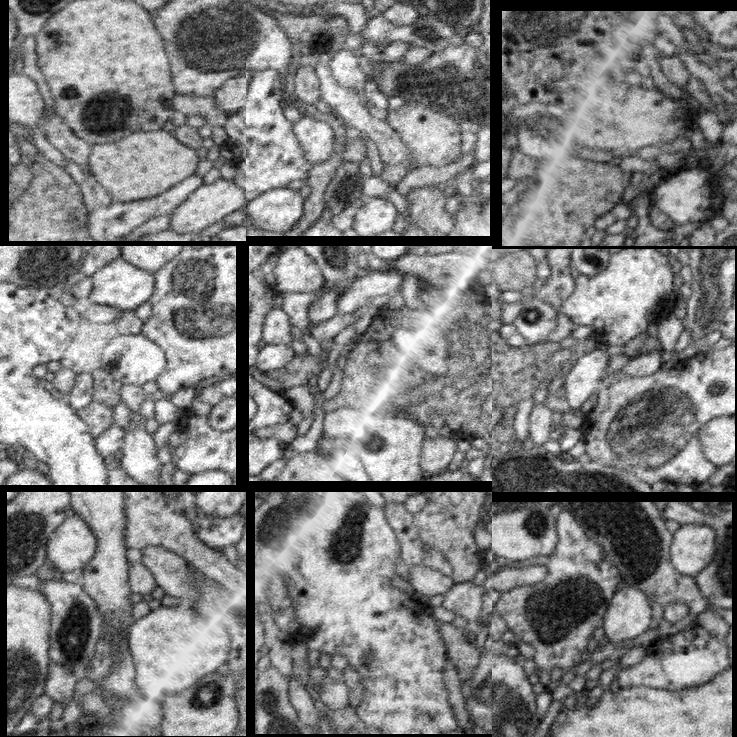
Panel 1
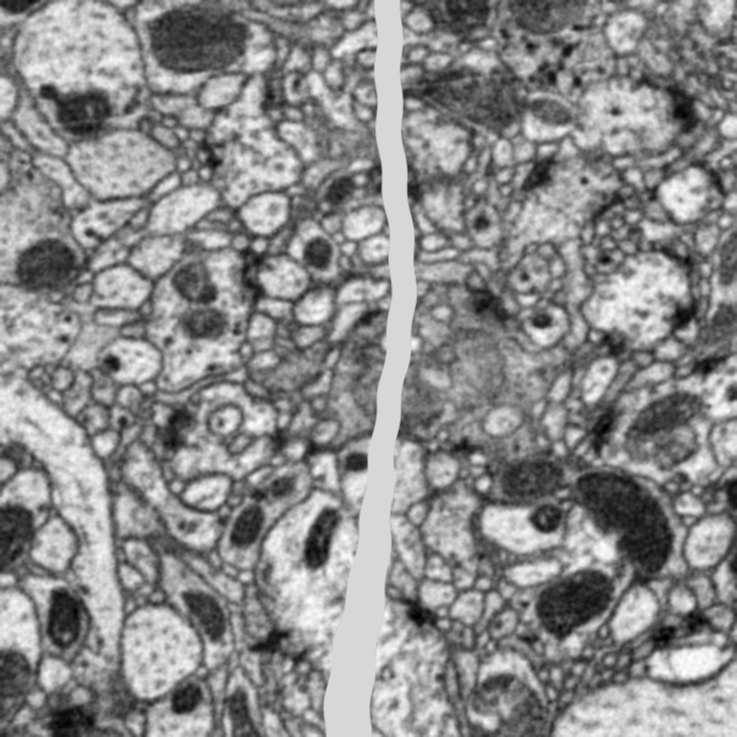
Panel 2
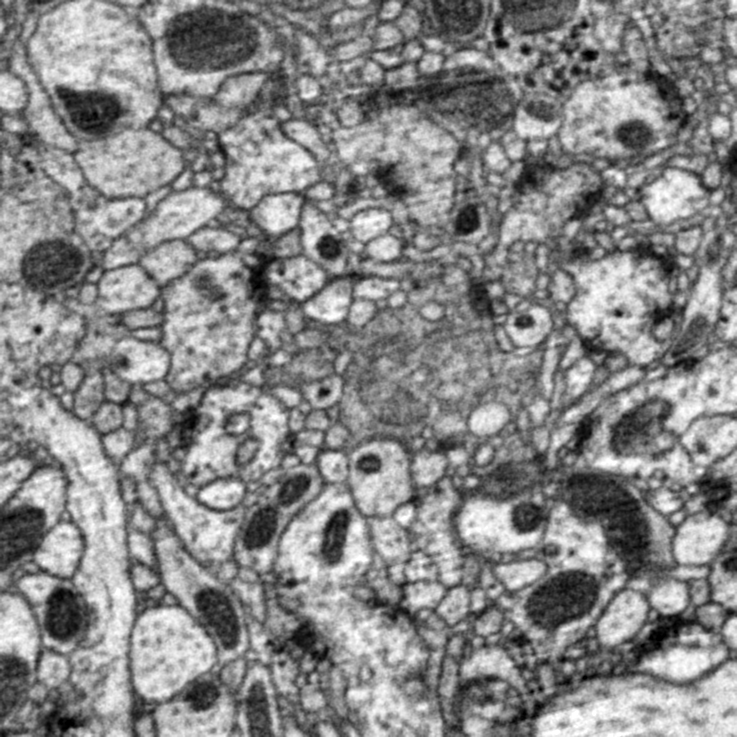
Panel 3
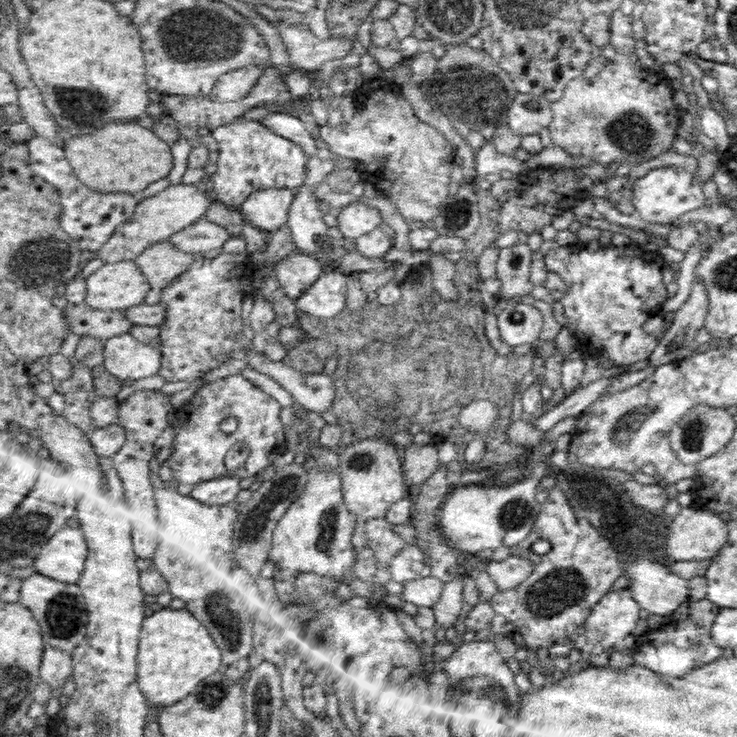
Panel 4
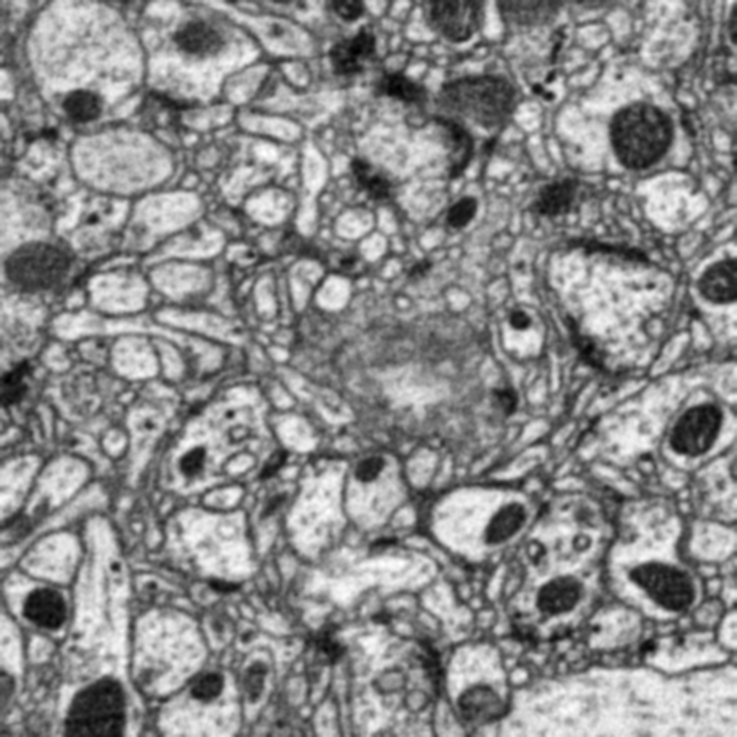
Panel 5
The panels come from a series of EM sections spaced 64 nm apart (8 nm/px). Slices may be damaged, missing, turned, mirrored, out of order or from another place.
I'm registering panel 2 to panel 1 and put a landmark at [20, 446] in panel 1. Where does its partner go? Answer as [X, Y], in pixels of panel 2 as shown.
[17, 447]

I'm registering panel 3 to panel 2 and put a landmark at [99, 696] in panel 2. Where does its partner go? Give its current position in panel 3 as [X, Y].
[103, 696]

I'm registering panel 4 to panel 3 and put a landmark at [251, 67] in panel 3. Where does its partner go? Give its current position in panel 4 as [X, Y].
[244, 64]

